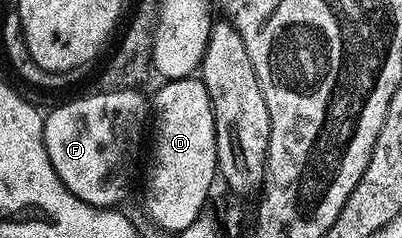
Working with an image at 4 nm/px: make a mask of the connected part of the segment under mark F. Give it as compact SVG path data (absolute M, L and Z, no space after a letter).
M135 89L121 91L94 91L88 97L75 97L64 105L59 105L43 118L43 138L45 151L49 155L49 163L53 163L53 171L81 199L90 205L115 207L123 197L128 196L131 185L131 172L135 169L135 156L139 153L139 140L143 137L143 120L148 120L149 105Z

